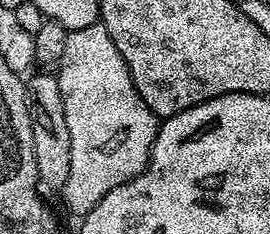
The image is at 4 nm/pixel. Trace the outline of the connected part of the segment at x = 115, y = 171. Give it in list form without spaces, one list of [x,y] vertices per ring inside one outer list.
[[[101,22],[88,25],[88,29],[70,32],[68,45],[64,45],[64,53],[56,64],[56,74],[60,97],[64,101],[64,117],[68,117],[68,137],[72,137],[72,169],[68,169],[64,198],[75,211],[75,216],[81,217],[97,205],[104,193],[112,193],[116,185],[132,181],[150,164],[160,119],[152,113],[152,109],[148,109],[148,105],[144,105],[140,93],[136,93],[132,73],[128,73],[128,65],[124,57],[120,57],[116,41],[112,41],[108,29]]]

